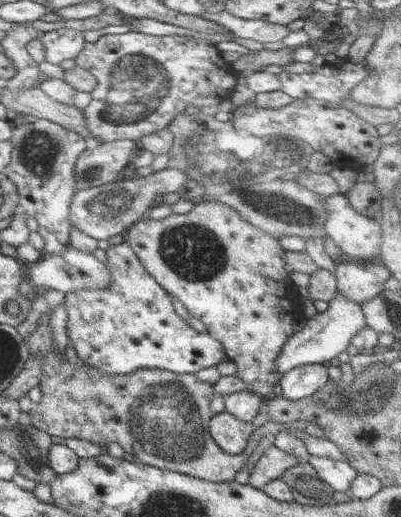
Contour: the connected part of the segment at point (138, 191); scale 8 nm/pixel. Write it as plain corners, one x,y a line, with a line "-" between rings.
166,168
144,178
117,179
108,184
77,190
70,198
66,219
70,226
96,240
123,234
140,216
144,216
152,208
154,198
174,191
179,192
188,181
185,173
174,168

